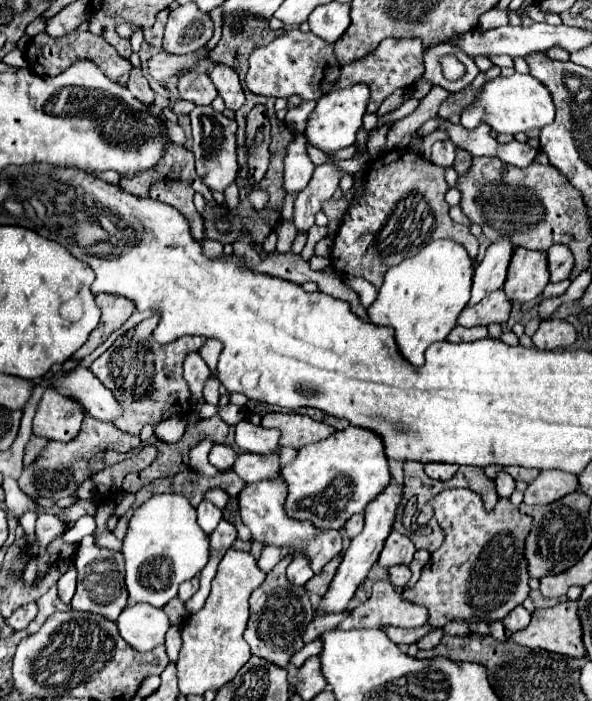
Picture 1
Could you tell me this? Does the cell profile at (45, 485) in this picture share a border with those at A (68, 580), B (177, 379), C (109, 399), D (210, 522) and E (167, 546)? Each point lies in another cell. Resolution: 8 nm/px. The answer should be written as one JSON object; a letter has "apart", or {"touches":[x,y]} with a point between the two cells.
{"A":"apart","B":{"touches":[124,431]},"C":{"touches":[100,419]},"D":"apart","E":"apart"}

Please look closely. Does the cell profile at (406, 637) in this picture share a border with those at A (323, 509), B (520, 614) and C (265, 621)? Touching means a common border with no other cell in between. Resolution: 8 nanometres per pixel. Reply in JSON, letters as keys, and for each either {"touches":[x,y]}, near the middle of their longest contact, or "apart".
{"A":"apart","B":"apart","C":"apart"}

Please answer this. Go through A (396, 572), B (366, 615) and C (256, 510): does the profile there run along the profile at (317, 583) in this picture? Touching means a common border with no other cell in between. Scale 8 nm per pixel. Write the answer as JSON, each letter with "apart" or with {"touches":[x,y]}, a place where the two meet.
{"A":"apart","B":"apart","C":{"touches":[326,564]}}

